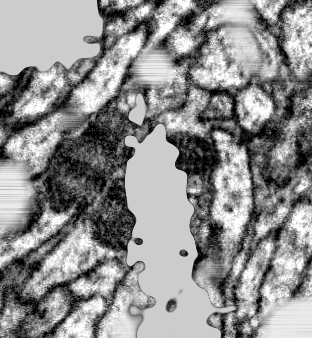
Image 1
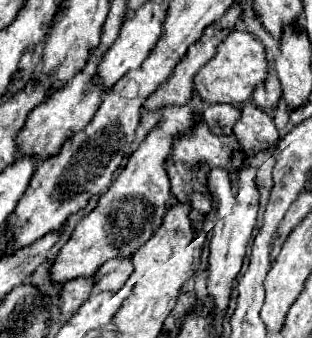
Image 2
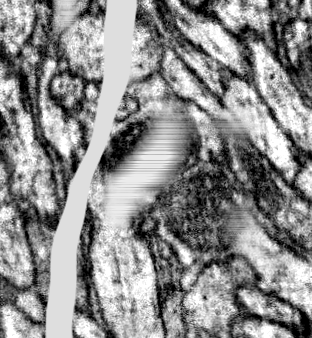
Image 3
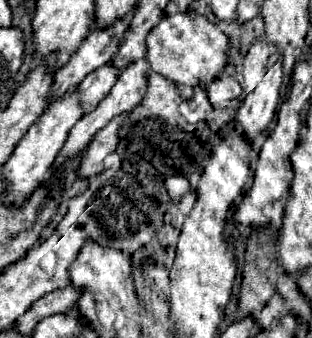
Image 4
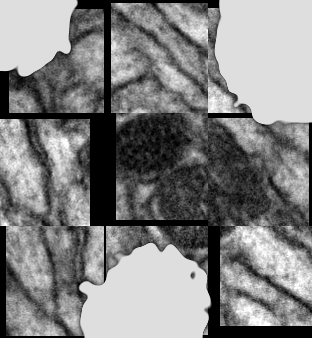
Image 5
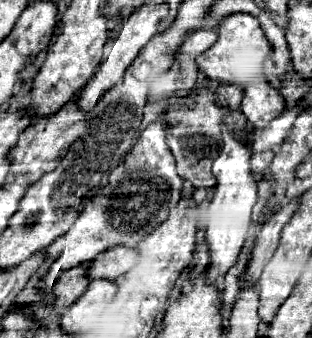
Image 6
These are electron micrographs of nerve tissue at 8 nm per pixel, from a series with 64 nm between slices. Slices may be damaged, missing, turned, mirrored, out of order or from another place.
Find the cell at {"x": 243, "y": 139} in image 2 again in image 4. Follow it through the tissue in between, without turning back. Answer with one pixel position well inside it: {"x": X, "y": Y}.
{"x": 223, "y": 92}

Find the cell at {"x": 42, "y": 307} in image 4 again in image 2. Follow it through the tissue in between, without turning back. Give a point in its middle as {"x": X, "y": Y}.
{"x": 112, "y": 277}

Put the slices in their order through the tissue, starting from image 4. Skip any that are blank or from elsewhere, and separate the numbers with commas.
4, 3, 5, 1, 6, 2

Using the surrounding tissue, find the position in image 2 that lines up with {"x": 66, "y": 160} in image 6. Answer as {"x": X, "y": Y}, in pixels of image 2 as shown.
{"x": 60, "y": 158}

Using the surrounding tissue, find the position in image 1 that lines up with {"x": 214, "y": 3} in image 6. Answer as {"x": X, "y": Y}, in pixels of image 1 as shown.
{"x": 211, "y": 14}

